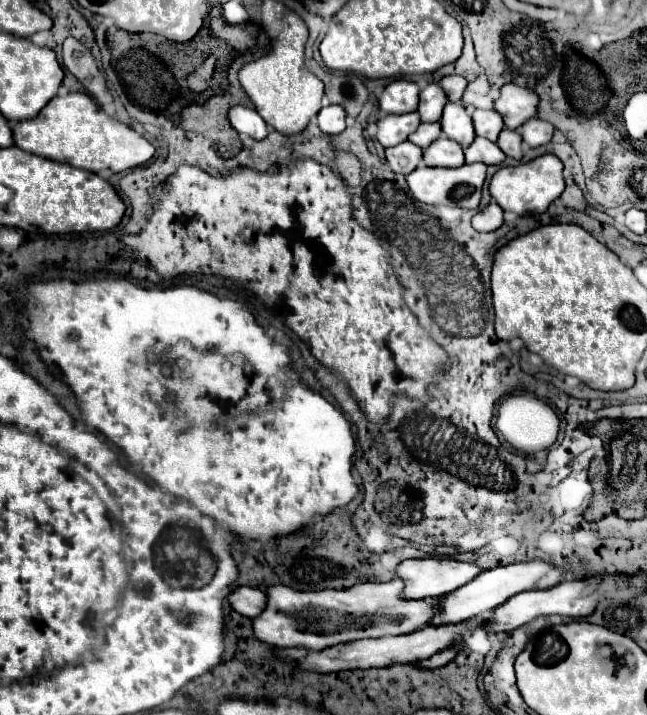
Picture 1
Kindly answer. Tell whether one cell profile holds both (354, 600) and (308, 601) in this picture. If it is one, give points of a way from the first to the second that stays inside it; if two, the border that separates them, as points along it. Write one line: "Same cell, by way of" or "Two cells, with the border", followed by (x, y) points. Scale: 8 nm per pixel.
Same cell, by way of (306, 598)

